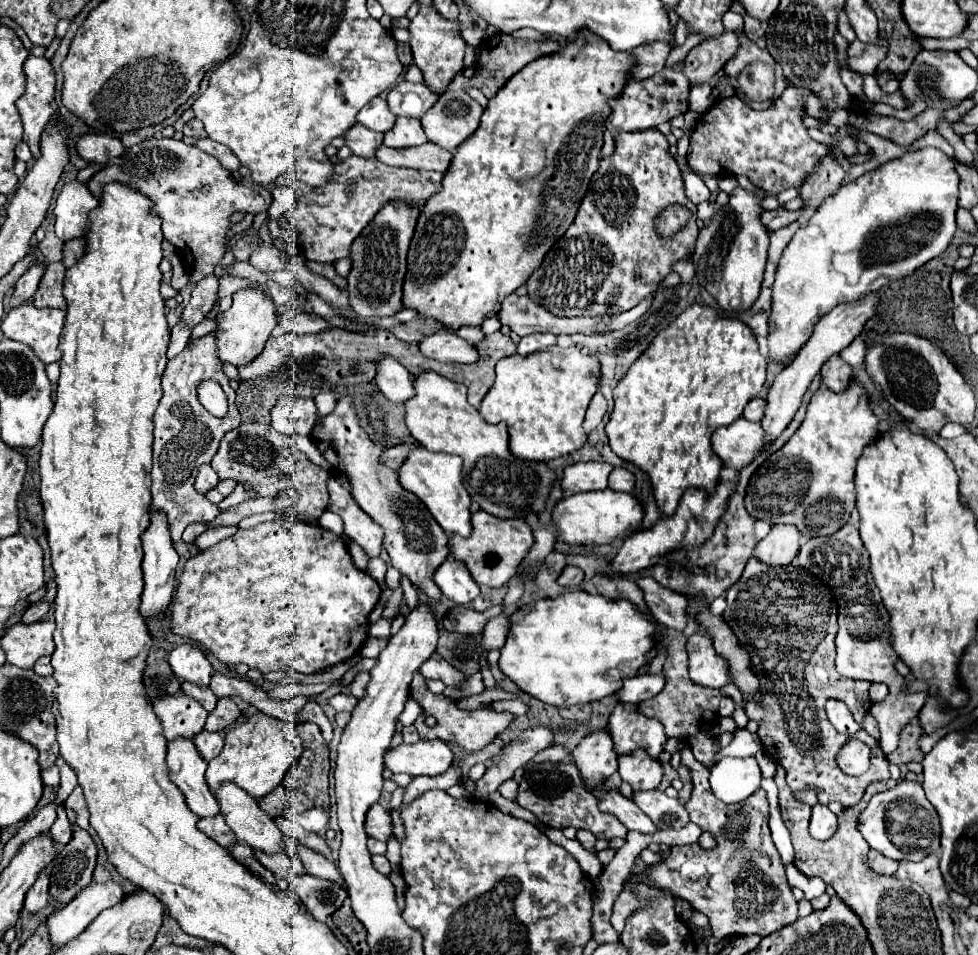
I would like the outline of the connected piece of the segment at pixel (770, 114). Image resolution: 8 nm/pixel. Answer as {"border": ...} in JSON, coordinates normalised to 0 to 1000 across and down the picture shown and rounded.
{"border":[[[805,88],[803,96],[790,105],[790,109],[784,115],[770,115],[766,109],[762,109],[754,98],[745,103],[733,105],[713,128],[707,145],[704,145],[704,159],[702,159],[702,170],[704,174],[719,182],[719,184],[735,184],[735,182],[747,182],[747,184],[764,184],[772,195],[784,199],[786,203],[797,203],[805,197],[819,197],[823,184],[835,176],[835,172],[844,165],[850,163],[852,157],[848,151],[833,149],[825,132],[821,130],[823,124],[823,103],[827,103],[831,96],[825,92]]]}

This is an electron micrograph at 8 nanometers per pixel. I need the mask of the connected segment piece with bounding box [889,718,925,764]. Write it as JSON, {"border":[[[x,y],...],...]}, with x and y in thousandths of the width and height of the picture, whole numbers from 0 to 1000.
{"border":[[[934,752],[934,754],[925,760],[925,764],[921,766],[919,783],[917,783],[913,790],[909,790],[909,796],[911,796],[913,800],[927,800],[927,798],[934,798],[934,796],[942,798],[942,796],[946,794],[946,790],[944,790],[942,783],[940,783],[940,773],[942,773],[942,769],[944,769],[944,762],[942,762],[940,754]]]}

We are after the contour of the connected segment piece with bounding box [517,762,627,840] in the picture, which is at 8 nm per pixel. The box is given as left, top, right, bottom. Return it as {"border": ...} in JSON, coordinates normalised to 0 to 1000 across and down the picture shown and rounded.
{"border":[[[572,798],[572,800],[547,800],[547,802],[539,802],[537,813],[531,821],[531,834],[529,834],[529,842],[543,848],[555,863],[563,865],[563,867],[598,867],[602,871],[606,871],[610,877],[619,877],[625,880],[627,875],[639,877],[641,875],[641,867],[627,854],[627,852],[617,852],[610,846],[610,838],[608,834],[598,825],[592,806],[588,804],[586,798]]]}

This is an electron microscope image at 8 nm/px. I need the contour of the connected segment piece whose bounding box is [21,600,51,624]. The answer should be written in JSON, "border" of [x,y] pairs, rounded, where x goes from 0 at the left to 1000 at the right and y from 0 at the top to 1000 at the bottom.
{"border":[[[40,628],[40,630],[36,630],[36,632],[30,635],[30,639],[24,643],[24,649],[21,649],[21,651],[26,651],[26,653],[30,653],[30,651],[40,651],[40,649],[44,649],[44,645],[46,645],[50,639],[52,639],[52,630]]]}

